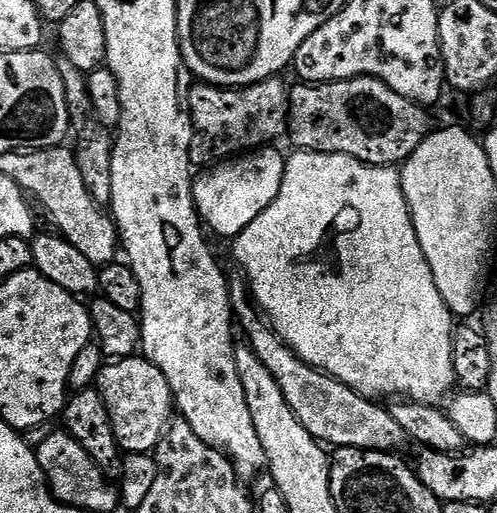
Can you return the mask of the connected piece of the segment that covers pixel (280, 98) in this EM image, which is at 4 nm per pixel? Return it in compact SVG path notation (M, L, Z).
M282 78L262 80L247 88L220 88L201 82L195 85L188 95L192 126L190 162L195 169L205 170L223 160L249 154L287 135L290 93Z

